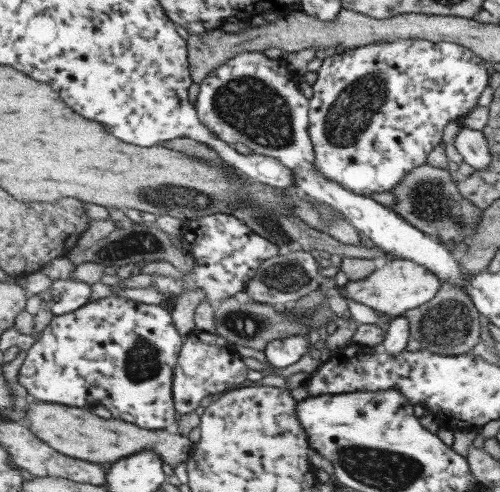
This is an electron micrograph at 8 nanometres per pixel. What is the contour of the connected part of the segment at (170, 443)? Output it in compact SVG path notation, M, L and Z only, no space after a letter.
M33 400L27 407L26 417L30 421L28 428L44 443L64 455L89 461L90 463L114 463L136 451L153 449L164 464L178 467L191 458L193 442L173 429L147 430L116 418L103 419L91 409L63 406L58 403L46 403Z

